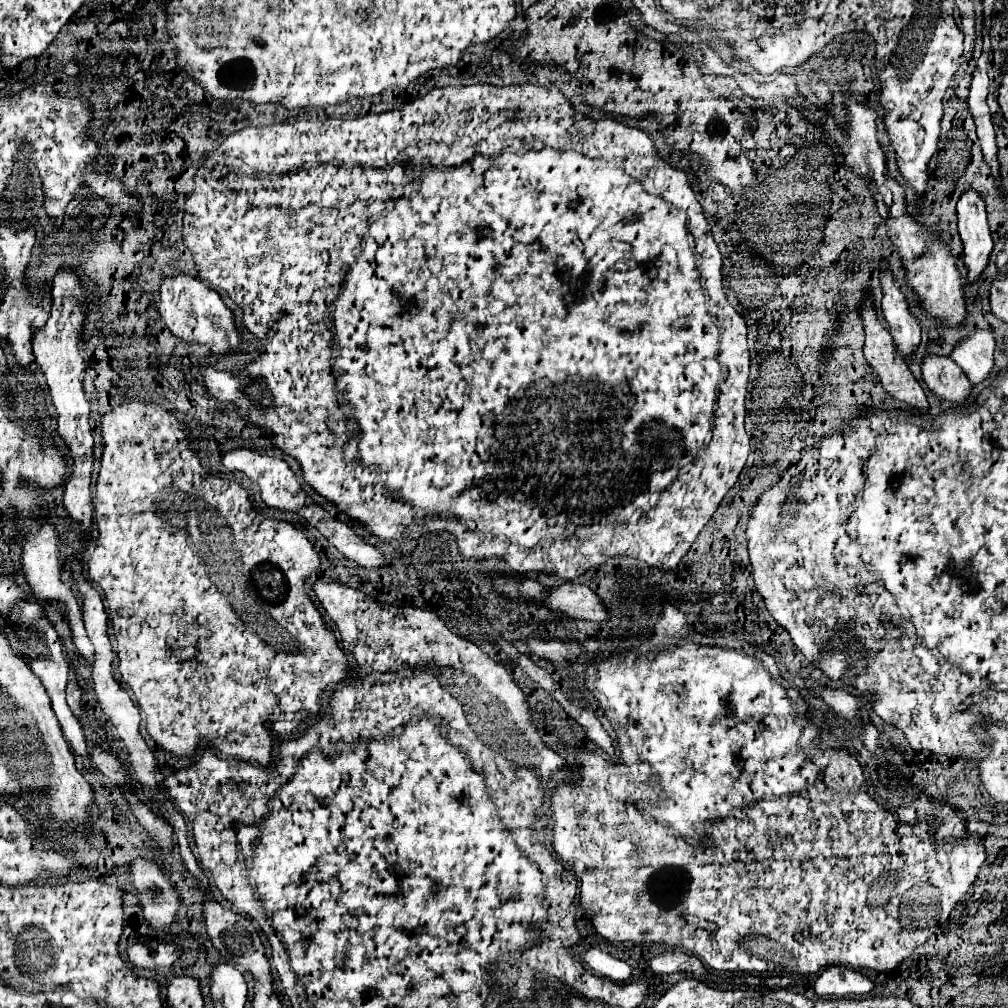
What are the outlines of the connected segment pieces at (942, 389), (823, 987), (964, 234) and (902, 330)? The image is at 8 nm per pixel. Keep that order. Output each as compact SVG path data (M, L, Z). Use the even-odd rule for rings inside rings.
M929 356L923 360L923 380L935 396L955 404L963 404L971 394L971 382L963 370L945 356Z
M845 966L827 968L813 984L813 990L817 996L835 996L835 998L843 998L843 996L861 998L869 994L871 988L873 988L873 982L867 976Z
M965 192L957 202L957 216L959 216L959 236L965 246L965 268L967 268L965 282L973 284L981 278L989 262L989 254L993 250L985 202L977 192Z
M883 262L881 266L881 286L883 286L881 308L887 320L889 332L893 336L893 344L899 350L899 354L905 360L909 360L921 342L921 328L915 316L911 314L903 292L895 286L893 276L887 270L887 262Z

